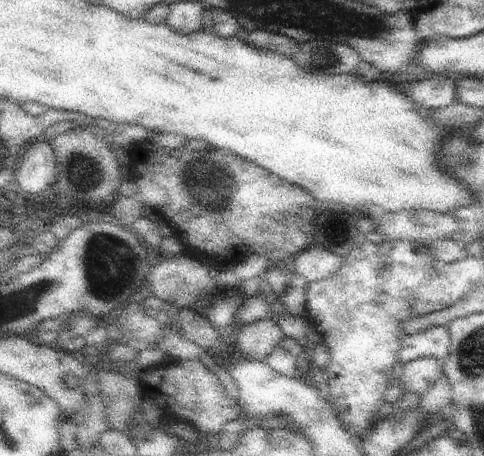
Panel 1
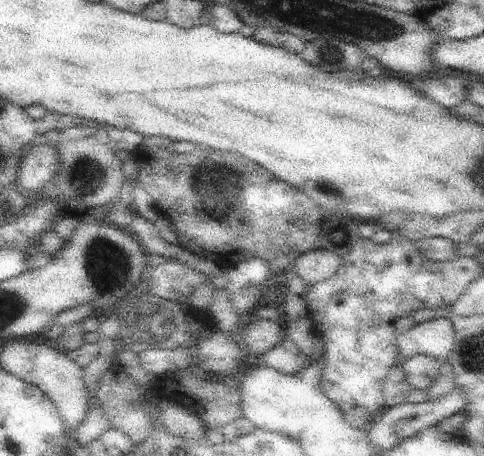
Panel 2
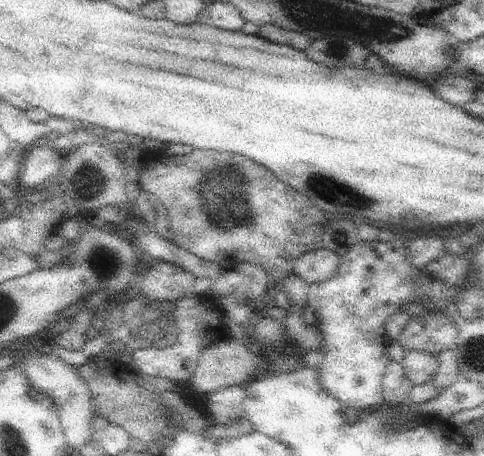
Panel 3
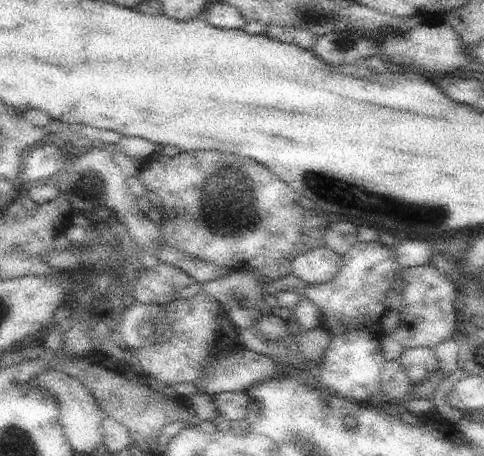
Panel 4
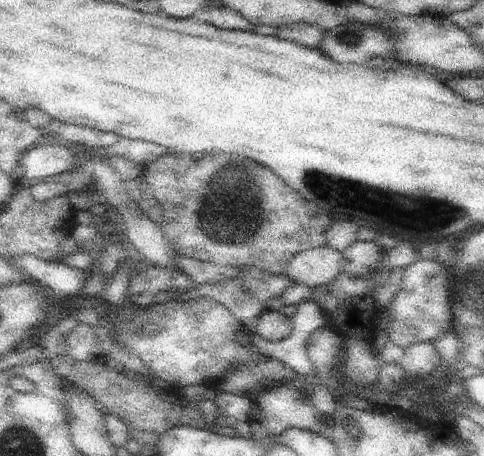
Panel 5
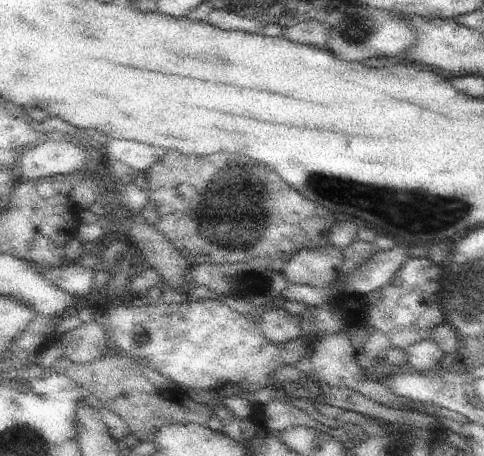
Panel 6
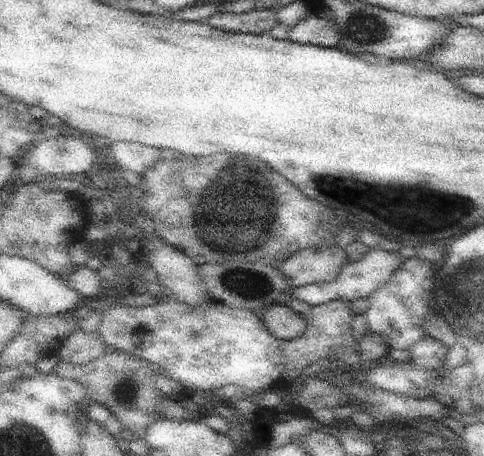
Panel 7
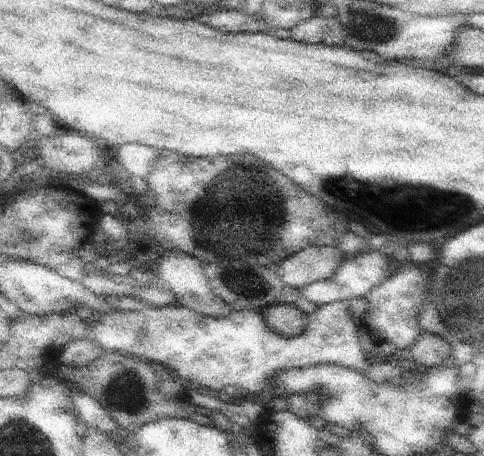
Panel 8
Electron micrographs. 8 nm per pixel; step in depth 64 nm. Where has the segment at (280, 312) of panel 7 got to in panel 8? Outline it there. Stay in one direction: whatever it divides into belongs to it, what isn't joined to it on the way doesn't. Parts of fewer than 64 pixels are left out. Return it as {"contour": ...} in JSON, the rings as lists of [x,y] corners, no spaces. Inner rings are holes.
{"contour":[[[274,303],[264,316],[270,330],[284,338],[292,338],[302,334],[309,325],[309,316],[294,304]]]}

